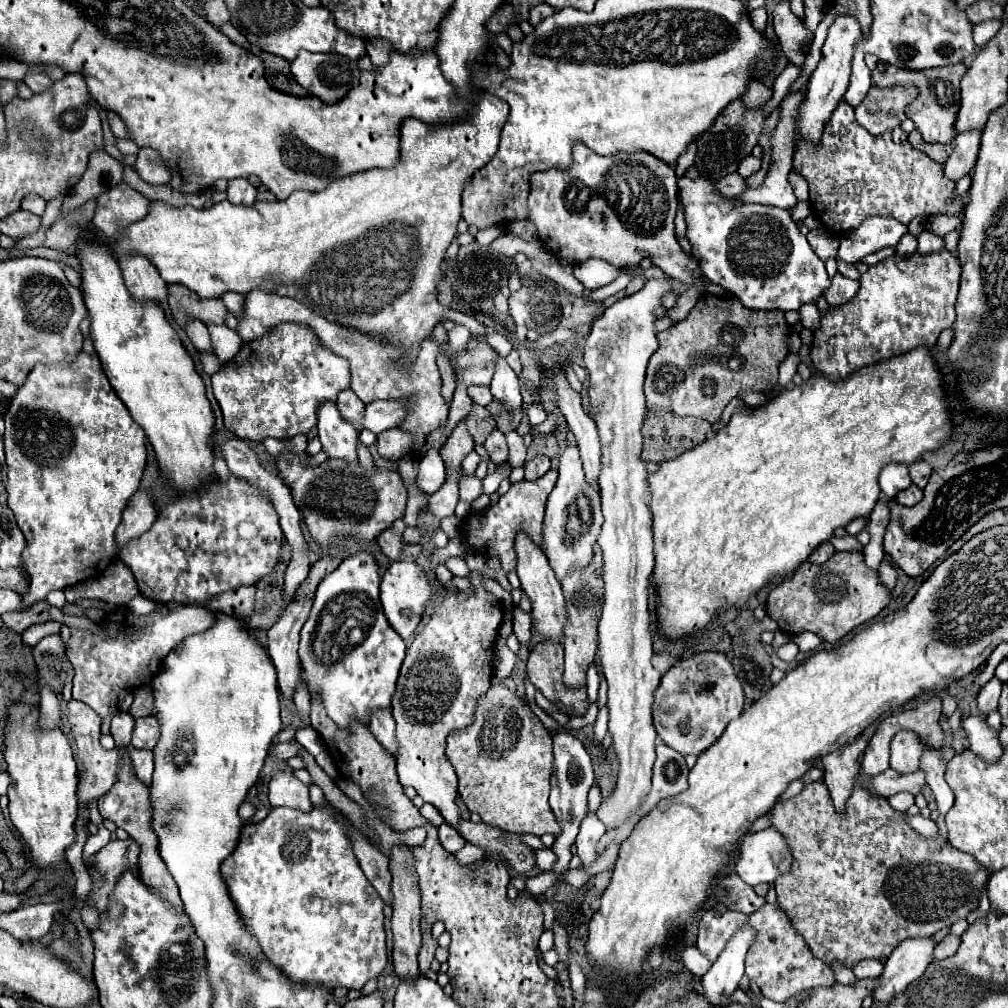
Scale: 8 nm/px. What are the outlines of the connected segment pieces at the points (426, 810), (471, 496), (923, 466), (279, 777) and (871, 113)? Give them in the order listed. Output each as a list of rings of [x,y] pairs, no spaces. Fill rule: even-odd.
[[[424,803],[422,813],[424,813],[424,817],[426,817],[426,819],[428,819],[432,825],[436,825],[436,827],[440,827],[440,825],[444,823],[444,817],[440,817],[440,811],[438,811],[434,805]]]
[[[462,477],[460,479],[460,499],[472,503],[476,497],[482,495],[482,481],[478,477]]]
[[[916,461],[916,463],[912,463],[908,469],[910,469],[912,483],[914,483],[914,485],[918,485],[920,489],[924,489],[924,487],[926,487],[928,477],[930,477],[930,475],[932,475],[932,471],[934,471],[926,461]]]
[[[278,771],[270,785],[270,803],[272,807],[294,807],[294,809],[302,809],[302,811],[310,811],[312,803],[308,799],[308,787],[296,779],[296,775],[292,771]]]
[[[872,85],[866,99],[854,109],[856,111],[856,121],[870,131],[872,135],[882,135],[894,127],[898,127],[904,119],[906,119],[906,107],[908,103],[914,101],[914,97],[918,97],[918,89],[916,87],[888,87],[888,89],[880,89],[878,85]]]

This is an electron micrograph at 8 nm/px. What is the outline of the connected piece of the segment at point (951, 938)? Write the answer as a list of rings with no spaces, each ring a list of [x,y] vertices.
[[[946,935],[934,949],[934,959],[946,959],[946,957],[952,957],[956,951],[958,951],[958,945],[960,945],[960,937],[956,935]]]

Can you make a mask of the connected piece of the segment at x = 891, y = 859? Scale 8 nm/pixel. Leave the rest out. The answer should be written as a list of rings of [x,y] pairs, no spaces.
[[[816,781],[816,783],[808,783],[804,785],[804,789],[792,797],[792,799],[786,799],[786,801],[778,801],[772,811],[770,811],[772,819],[770,819],[770,827],[778,829],[782,833],[782,837],[786,839],[786,845],[794,857],[792,861],[792,867],[788,873],[782,873],[774,885],[776,885],[776,893],[778,893],[778,901],[780,901],[780,907],[788,913],[794,929],[804,937],[804,941],[808,943],[808,947],[812,949],[812,955],[822,959],[824,963],[832,963],[834,959],[842,961],[846,967],[854,967],[858,961],[862,959],[886,959],[904,939],[908,937],[920,937],[920,935],[934,935],[936,931],[940,931],[942,927],[946,925],[952,925],[954,921],[958,919],[966,919],[966,915],[978,907],[978,897],[980,897],[980,891],[986,887],[986,881],[988,881],[988,871],[976,863],[976,859],[968,853],[962,853],[958,849],[952,849],[952,845],[942,839],[940,835],[936,835],[934,839],[924,839],[920,837],[916,831],[912,831],[906,823],[906,815],[892,809],[888,805],[888,801],[884,797],[876,797],[876,795],[870,795],[866,789],[862,787],[854,787],[850,799],[846,801],[846,809],[844,813],[838,813],[832,805],[832,797],[828,793],[828,787],[822,783],[822,781]]]

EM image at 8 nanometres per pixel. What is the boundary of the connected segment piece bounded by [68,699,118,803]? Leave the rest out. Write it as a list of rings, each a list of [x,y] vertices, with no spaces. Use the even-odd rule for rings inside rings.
[[[68,701],[68,721],[76,745],[76,761],[80,765],[80,779],[78,779],[78,801],[80,803],[90,803],[94,799],[100,799],[116,781],[116,769],[118,769],[118,753],[116,751],[106,751],[100,745],[100,717],[88,709],[88,705],[80,701]]]

